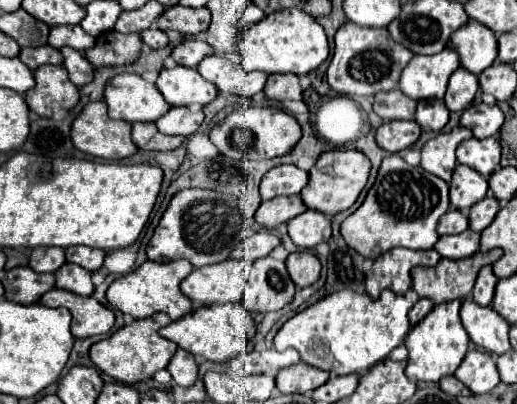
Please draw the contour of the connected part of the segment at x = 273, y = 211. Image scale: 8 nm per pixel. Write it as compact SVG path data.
M277 196L273 200L261 202L255 214L255 222L263 228L277 228L279 224L303 214L305 210L307 206L301 202L299 196Z

